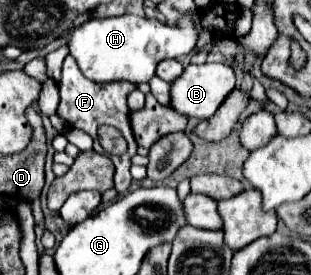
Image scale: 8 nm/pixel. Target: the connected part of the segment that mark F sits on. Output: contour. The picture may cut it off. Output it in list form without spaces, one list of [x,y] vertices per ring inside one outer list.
[[[66,56],[64,66],[62,66],[62,78],[58,82],[58,92],[60,92],[60,104],[58,104],[58,116],[72,128],[78,128],[86,134],[90,134],[94,138],[94,150],[102,152],[102,146],[96,140],[96,128],[100,124],[108,124],[114,126],[122,132],[122,136],[128,142],[128,152],[122,156],[110,156],[114,166],[116,166],[116,174],[114,174],[114,184],[118,194],[124,194],[132,182],[130,176],[130,158],[136,154],[136,140],[132,136],[132,130],[128,126],[128,106],[126,106],[126,96],[134,90],[136,86],[132,86],[132,82],[108,82],[108,84],[96,84],[88,78],[84,78],[84,74],[80,74],[80,68],[76,66],[76,60],[72,56]]]

